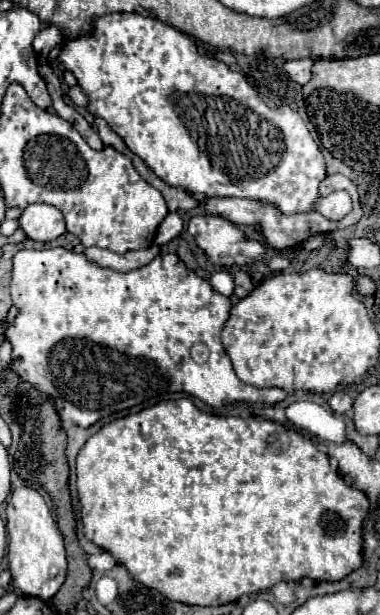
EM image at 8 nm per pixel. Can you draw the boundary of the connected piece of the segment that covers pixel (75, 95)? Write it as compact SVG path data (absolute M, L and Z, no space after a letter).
M73 86L73 88L69 88L67 96L69 96L69 100L71 100L75 106L87 108L87 104L89 104L89 98L87 98L87 94L85 94L85 92L83 92L79 86Z

